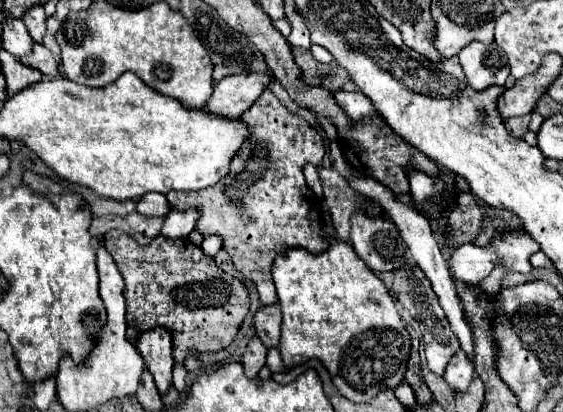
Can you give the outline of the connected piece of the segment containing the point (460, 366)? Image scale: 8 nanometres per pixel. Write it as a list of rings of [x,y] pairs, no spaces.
[[[459,350],[447,364],[445,368],[445,380],[447,384],[455,390],[455,392],[465,392],[465,388],[469,386],[469,382],[473,380],[473,374],[475,374],[475,366],[473,366],[473,360],[463,352]]]

